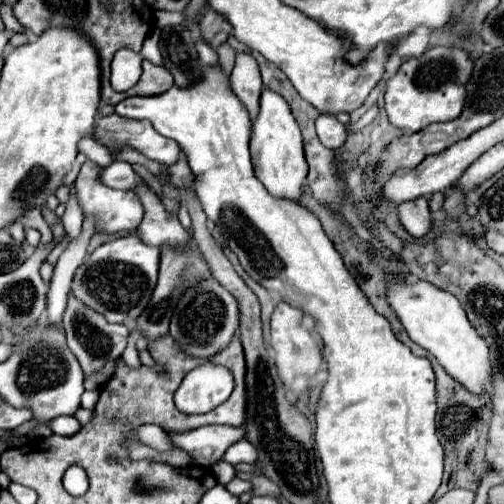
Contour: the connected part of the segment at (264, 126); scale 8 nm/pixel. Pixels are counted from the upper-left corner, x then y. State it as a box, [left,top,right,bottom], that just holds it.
[251,89,307,201]

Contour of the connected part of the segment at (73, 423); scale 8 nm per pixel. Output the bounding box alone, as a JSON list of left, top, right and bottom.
[51,415,81,437]

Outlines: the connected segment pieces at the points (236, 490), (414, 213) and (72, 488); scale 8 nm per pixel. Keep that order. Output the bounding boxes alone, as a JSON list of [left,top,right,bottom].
[[227,477,253,495],[397,197,431,237],[63,467,87,495]]

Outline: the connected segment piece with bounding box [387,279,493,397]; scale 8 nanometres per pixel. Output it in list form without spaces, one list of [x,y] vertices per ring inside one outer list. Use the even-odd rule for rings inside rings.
[[[397,279],[387,291],[387,301],[397,313],[409,337],[417,345],[433,353],[439,365],[451,377],[455,377],[455,381],[459,381],[469,393],[475,393],[477,397],[489,393],[493,375],[491,375],[491,357],[487,343],[481,341],[481,337],[469,325],[461,303],[451,293],[437,289],[427,281],[409,283],[405,279]]]

